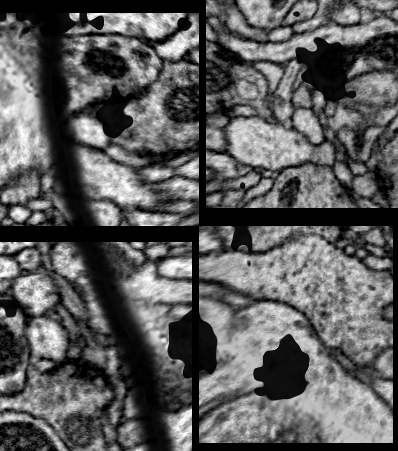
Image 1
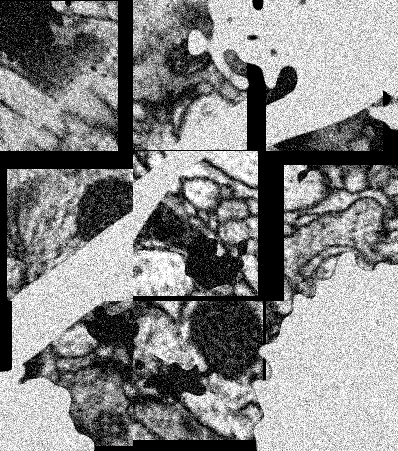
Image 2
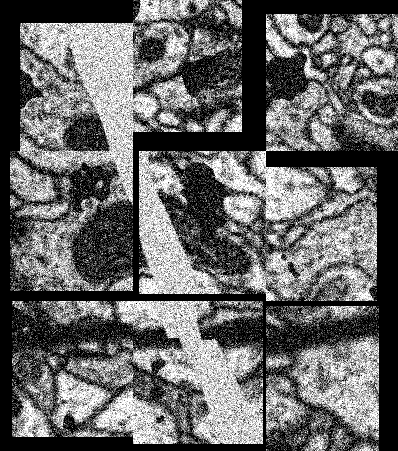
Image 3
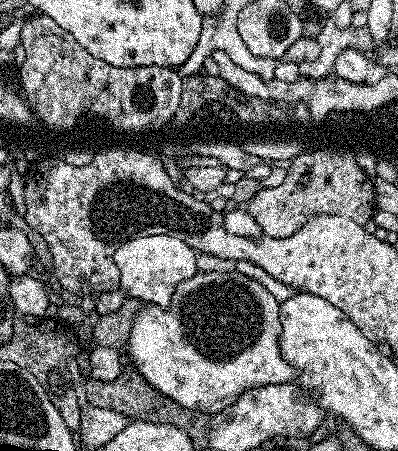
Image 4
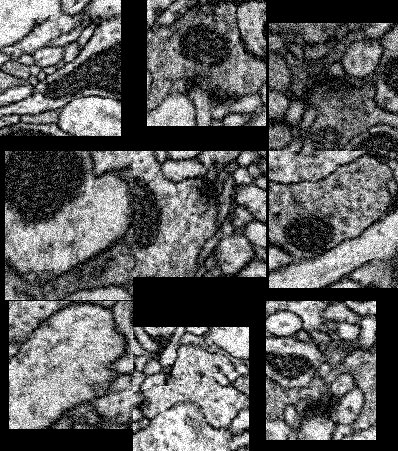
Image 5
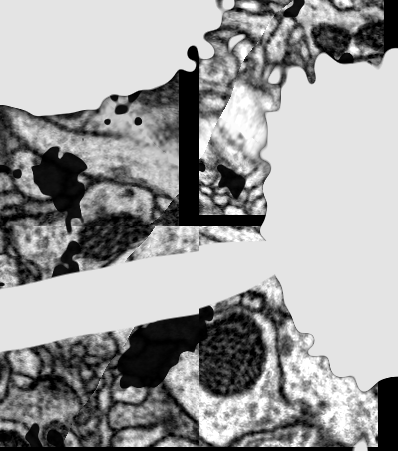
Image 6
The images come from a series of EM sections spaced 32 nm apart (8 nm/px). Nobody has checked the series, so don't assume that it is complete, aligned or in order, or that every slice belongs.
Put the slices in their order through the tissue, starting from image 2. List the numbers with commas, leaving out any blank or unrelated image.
2, 3, 5, 4, 1, 6

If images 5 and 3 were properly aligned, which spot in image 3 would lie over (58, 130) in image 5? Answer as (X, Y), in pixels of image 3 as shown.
(214, 318)

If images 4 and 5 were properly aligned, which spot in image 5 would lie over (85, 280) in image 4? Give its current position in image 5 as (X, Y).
(300, 29)

